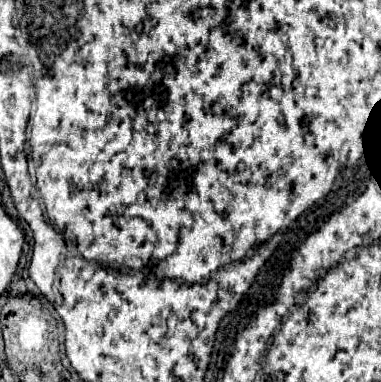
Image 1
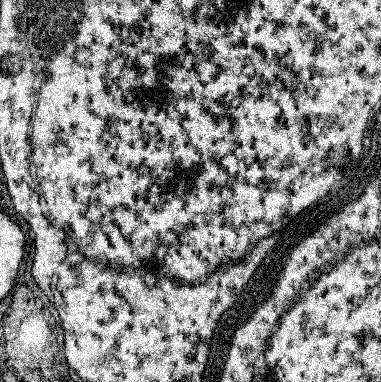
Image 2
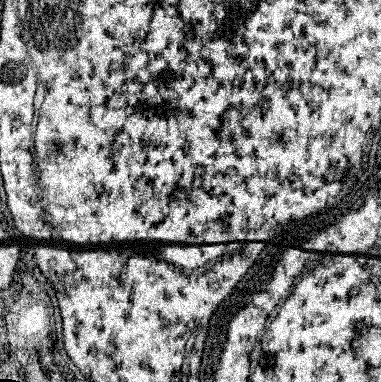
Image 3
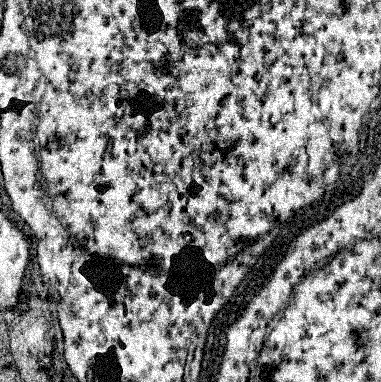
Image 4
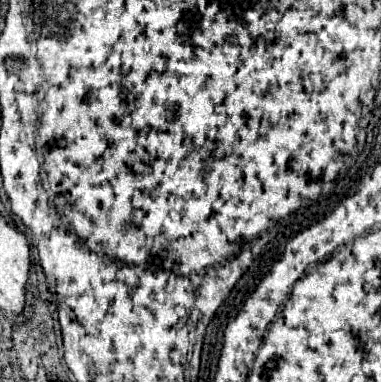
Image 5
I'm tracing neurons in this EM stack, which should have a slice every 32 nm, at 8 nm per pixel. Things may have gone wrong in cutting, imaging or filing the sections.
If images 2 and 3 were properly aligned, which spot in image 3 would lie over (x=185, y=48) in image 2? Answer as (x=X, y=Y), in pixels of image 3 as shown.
(x=186, y=62)

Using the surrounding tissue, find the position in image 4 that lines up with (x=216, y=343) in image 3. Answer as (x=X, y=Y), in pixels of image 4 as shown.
(x=217, y=354)

